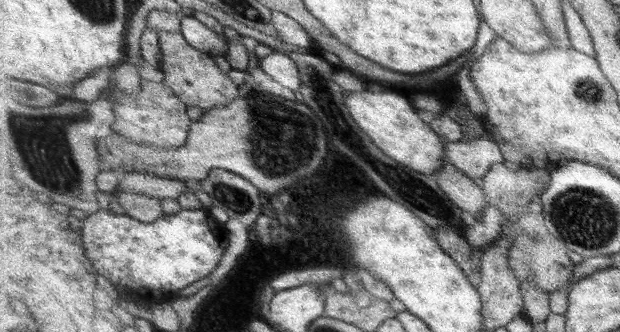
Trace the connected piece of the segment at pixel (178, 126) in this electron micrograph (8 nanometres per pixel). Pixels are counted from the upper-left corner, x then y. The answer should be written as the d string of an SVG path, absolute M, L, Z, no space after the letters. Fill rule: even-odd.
M143 79L141 90L135 94L129 94L118 88L108 90L105 94L112 102L115 113L114 132L124 136L129 142L137 142L143 146L158 146L158 148L179 148L187 144L190 137L192 122L185 113L185 104L179 95L169 87L164 81L153 82Z

